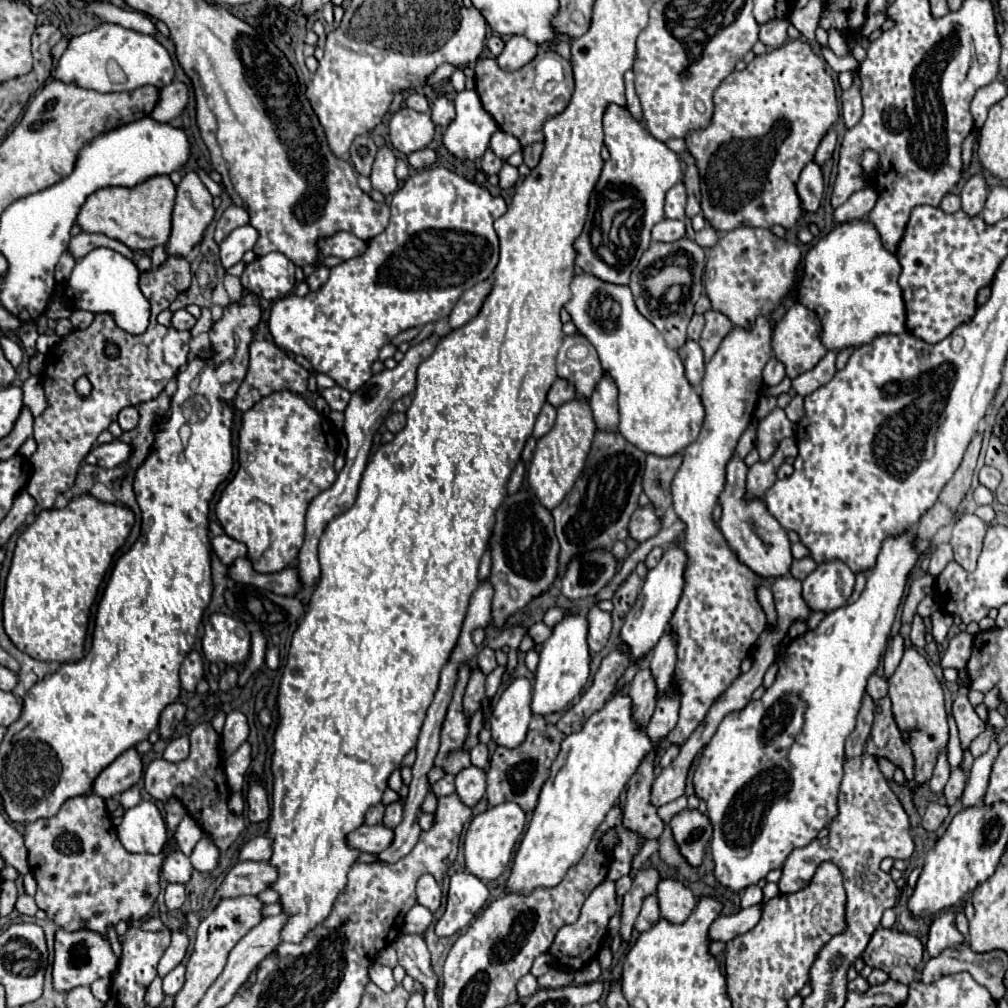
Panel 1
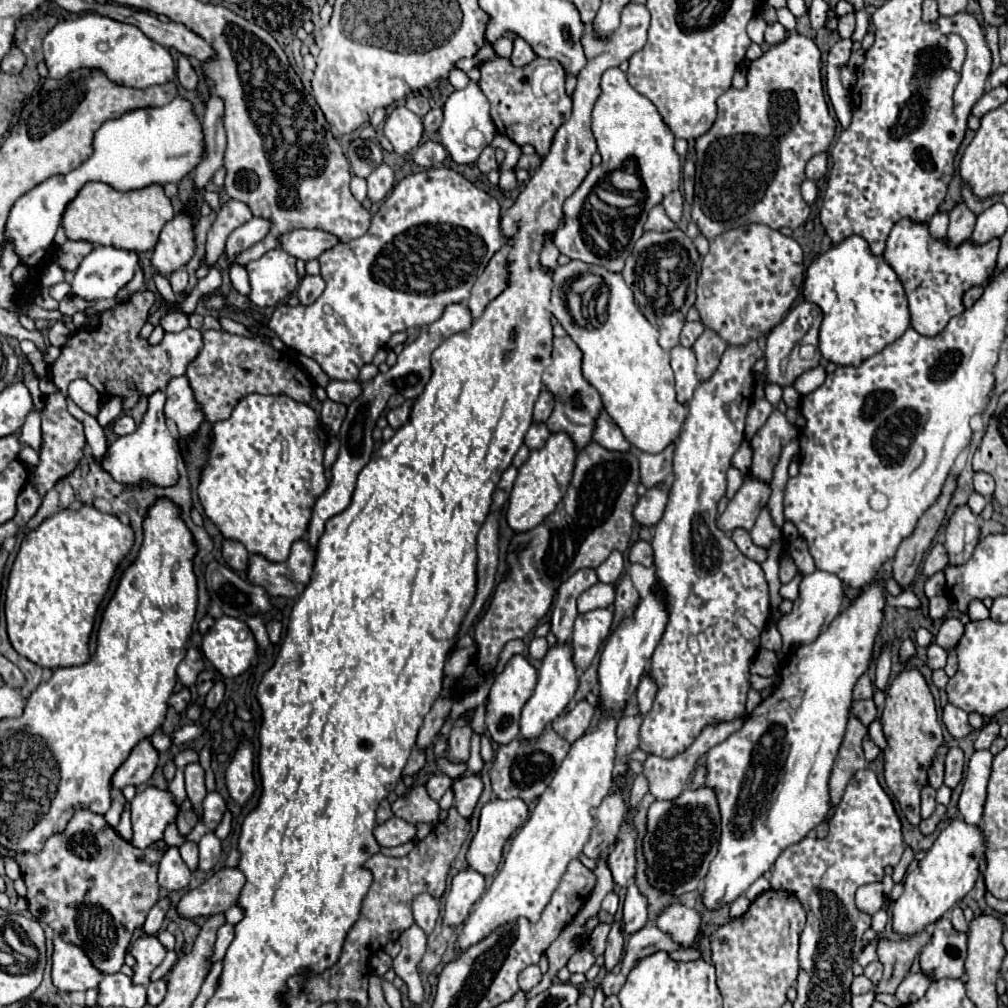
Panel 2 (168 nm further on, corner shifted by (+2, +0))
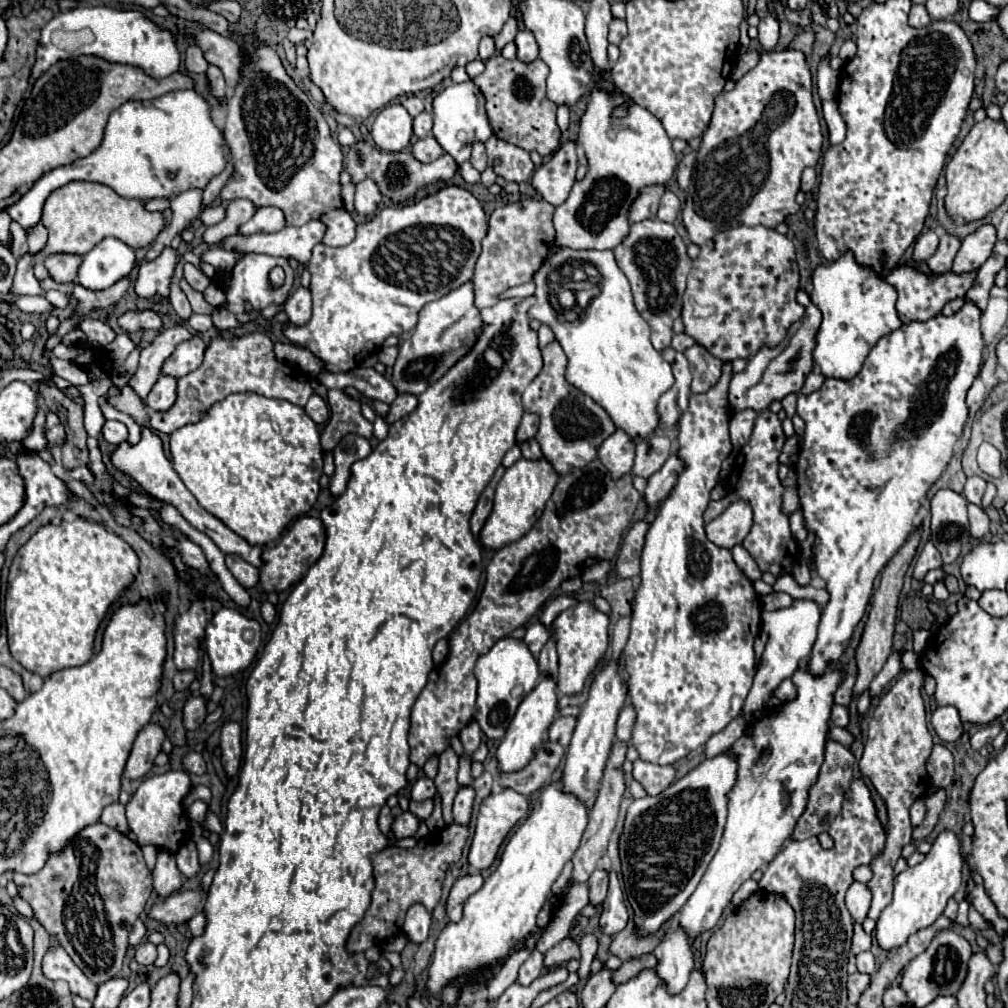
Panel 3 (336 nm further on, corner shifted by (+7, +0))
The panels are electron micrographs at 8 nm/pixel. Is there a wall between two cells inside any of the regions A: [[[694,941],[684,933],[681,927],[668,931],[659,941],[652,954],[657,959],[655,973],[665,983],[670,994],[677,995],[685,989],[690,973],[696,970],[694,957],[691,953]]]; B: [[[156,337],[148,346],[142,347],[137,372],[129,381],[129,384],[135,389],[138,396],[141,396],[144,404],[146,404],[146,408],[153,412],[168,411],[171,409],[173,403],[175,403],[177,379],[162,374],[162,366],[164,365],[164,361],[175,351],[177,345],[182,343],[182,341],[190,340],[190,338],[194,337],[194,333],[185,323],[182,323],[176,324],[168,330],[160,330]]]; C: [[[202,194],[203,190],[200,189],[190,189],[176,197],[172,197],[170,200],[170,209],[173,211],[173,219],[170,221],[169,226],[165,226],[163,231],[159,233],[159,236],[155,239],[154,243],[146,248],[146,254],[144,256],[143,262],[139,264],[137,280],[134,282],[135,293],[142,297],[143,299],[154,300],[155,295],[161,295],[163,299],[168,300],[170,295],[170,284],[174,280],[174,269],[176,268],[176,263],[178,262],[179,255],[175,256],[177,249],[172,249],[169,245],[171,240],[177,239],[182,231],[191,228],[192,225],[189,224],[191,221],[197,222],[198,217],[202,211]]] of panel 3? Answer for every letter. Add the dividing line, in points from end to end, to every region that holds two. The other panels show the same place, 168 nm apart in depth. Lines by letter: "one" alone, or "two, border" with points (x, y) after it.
A: one
B: two, border (161, 373), (148, 391), (144, 401)
C: two, border (168, 246), (152, 260), (143, 262)

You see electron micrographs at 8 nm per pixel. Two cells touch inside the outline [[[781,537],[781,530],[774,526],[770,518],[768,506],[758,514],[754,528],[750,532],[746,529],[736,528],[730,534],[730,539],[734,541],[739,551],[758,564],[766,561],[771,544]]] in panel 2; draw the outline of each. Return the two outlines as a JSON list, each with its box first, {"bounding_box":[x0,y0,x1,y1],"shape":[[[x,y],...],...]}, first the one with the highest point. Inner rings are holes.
[{"bounding_box":[750,506,781,550],"shape":[[[768,506],[764,507],[756,518],[754,528],[750,531],[751,541],[754,544],[769,550],[771,544],[777,538],[781,538],[781,530],[778,530],[772,519],[770,518],[770,512]]]},{"bounding_box":[730,529,768,563],"shape":[[[734,529],[734,531],[731,531],[730,539],[734,541],[734,544],[743,555],[746,555],[752,561],[756,561],[756,563],[764,563],[768,558],[768,550],[754,544],[754,541],[751,541],[750,532],[746,529]]]}]

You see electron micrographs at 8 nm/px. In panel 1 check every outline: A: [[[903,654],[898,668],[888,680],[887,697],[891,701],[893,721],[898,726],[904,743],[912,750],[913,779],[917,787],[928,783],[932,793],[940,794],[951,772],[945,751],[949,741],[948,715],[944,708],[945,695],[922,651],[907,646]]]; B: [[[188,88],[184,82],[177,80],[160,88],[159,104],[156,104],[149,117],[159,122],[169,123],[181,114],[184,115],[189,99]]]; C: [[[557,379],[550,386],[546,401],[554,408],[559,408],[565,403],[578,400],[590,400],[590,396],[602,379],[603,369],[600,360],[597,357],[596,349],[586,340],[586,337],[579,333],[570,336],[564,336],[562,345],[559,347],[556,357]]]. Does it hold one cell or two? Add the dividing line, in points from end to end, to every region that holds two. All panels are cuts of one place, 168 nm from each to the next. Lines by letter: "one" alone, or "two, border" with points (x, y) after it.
A: two, border (944, 750), (937, 756), (928, 782)
B: one
C: two, border (557, 378), (564, 378), (572, 385), (575, 397)

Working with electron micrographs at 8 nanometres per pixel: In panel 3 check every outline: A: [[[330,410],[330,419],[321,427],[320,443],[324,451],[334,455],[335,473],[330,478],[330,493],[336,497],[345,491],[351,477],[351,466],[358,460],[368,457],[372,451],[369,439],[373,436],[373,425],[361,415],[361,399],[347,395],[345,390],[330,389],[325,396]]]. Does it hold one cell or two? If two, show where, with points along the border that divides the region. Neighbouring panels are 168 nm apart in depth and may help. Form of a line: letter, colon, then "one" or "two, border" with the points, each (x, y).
A: two, border (368, 440), (364, 436), (349, 432), (334, 446), (332, 451)

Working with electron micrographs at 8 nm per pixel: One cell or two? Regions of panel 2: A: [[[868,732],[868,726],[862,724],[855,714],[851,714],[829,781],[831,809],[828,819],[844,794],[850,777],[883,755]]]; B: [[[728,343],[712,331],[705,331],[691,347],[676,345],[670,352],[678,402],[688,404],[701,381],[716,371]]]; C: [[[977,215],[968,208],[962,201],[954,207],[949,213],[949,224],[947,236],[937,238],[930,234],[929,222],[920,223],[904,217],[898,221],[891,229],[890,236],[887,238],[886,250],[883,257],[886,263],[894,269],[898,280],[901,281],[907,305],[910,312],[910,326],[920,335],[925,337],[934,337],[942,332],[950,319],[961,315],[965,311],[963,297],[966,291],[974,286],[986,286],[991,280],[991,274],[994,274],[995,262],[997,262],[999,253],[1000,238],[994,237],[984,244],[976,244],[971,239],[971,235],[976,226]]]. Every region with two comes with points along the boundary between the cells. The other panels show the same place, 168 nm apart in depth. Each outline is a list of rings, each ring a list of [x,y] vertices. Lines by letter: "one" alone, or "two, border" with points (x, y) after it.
A: two, border (870, 740), (866, 739), (862, 745), (864, 757), (868, 764)
B: two, border (692, 348), (696, 358), (695, 373), (701, 380)
C: two, border (947, 236), (947, 241), (951, 245), (959, 244), (970, 238)

